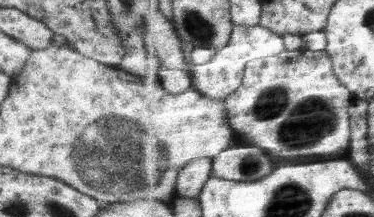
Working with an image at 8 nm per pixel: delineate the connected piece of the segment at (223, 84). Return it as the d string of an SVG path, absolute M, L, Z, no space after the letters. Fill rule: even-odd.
M236 25L235 32L228 46L217 52L209 62L198 64L193 72L194 89L200 90L203 94L214 99L225 100L230 95L240 90L244 83L247 65L254 59L268 56L277 56L286 51L283 35L273 32L271 29L260 26L258 29Z

